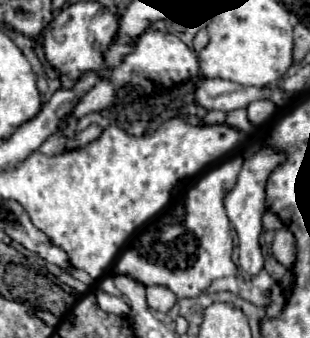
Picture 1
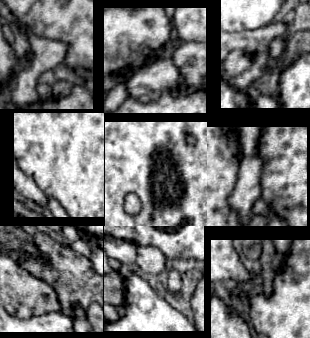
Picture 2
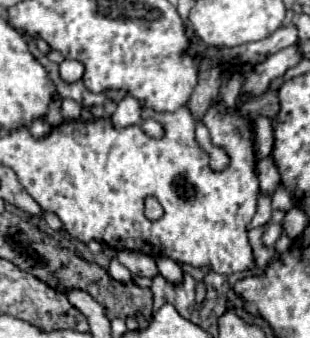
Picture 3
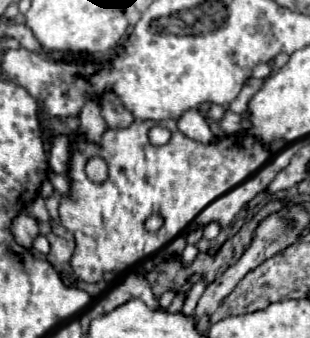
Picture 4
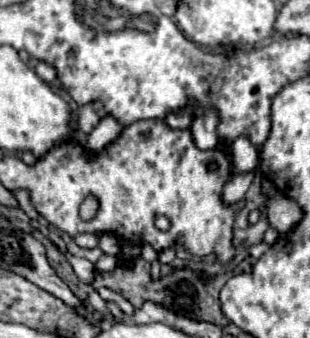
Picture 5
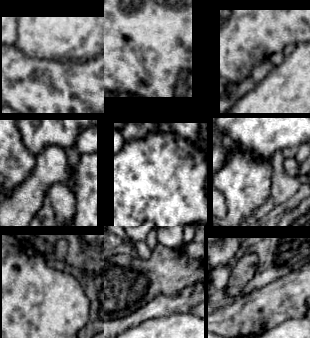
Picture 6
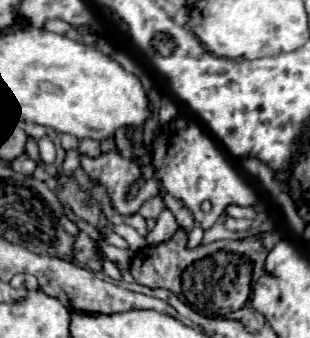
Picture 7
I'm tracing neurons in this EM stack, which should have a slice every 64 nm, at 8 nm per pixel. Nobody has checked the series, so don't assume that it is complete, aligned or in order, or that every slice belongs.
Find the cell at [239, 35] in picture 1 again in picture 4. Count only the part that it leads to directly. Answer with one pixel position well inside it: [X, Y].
[70, 13]

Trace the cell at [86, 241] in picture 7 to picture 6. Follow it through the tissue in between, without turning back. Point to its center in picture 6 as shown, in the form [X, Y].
[240, 275]

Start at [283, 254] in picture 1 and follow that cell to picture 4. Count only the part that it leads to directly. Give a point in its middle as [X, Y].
[24, 228]

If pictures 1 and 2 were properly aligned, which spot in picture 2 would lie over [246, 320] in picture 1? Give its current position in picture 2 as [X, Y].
[245, 308]

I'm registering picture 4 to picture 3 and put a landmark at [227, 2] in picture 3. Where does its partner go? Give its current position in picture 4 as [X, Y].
[88, 11]

